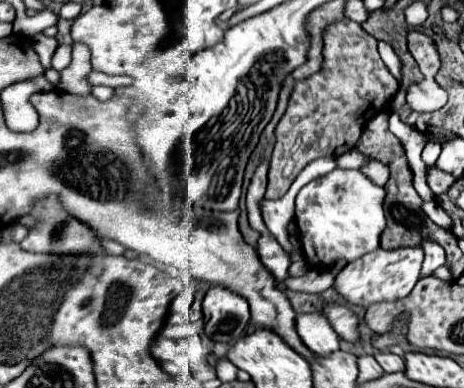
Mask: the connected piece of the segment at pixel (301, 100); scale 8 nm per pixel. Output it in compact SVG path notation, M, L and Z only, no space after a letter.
M354 20L326 26L322 70L294 84L288 108L276 126L276 144L270 158L266 198L282 198L300 170L318 156L340 156L354 148L366 122L384 108L384 100L398 90L398 80L382 62L376 40Z

